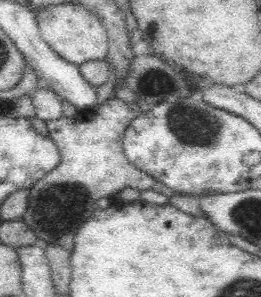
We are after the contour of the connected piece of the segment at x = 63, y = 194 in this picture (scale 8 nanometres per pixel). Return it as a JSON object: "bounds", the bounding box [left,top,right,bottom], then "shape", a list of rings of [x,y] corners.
{"bounds":[21,97,183,251],"shape":[[[114,97],[95,108],[77,112],[72,117],[63,115],[45,121],[48,137],[59,149],[60,161],[52,171],[30,186],[29,202],[21,216],[23,222],[35,232],[38,243],[58,244],[72,251],[75,233],[92,215],[95,202],[101,198],[113,199],[123,188],[138,191],[153,189],[167,197],[183,195],[135,168],[124,156],[124,130],[140,112],[137,103],[127,103]]]}

